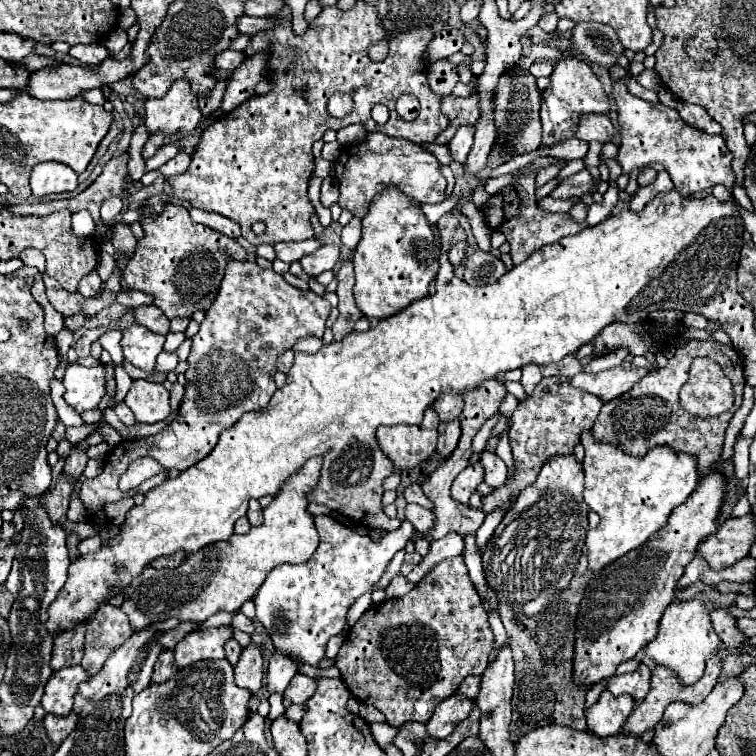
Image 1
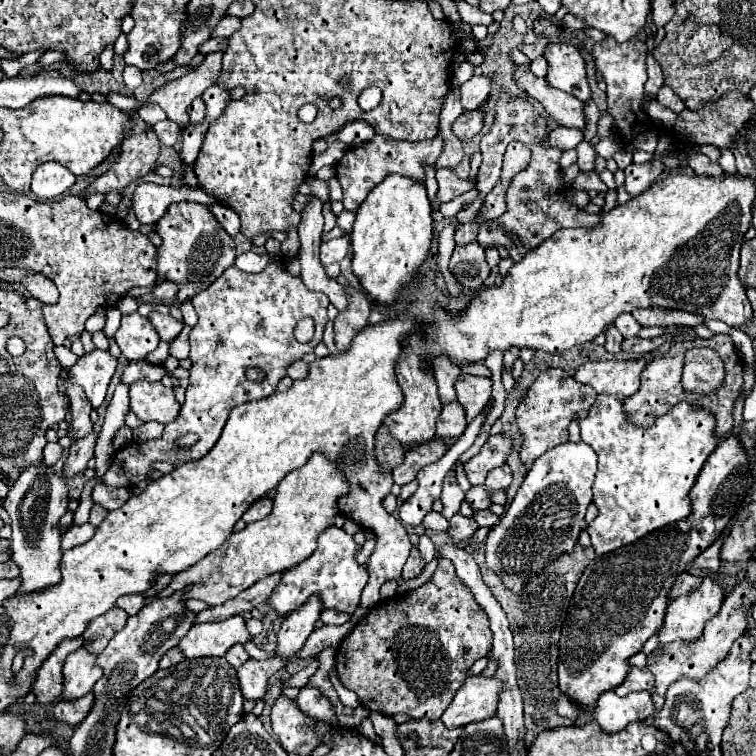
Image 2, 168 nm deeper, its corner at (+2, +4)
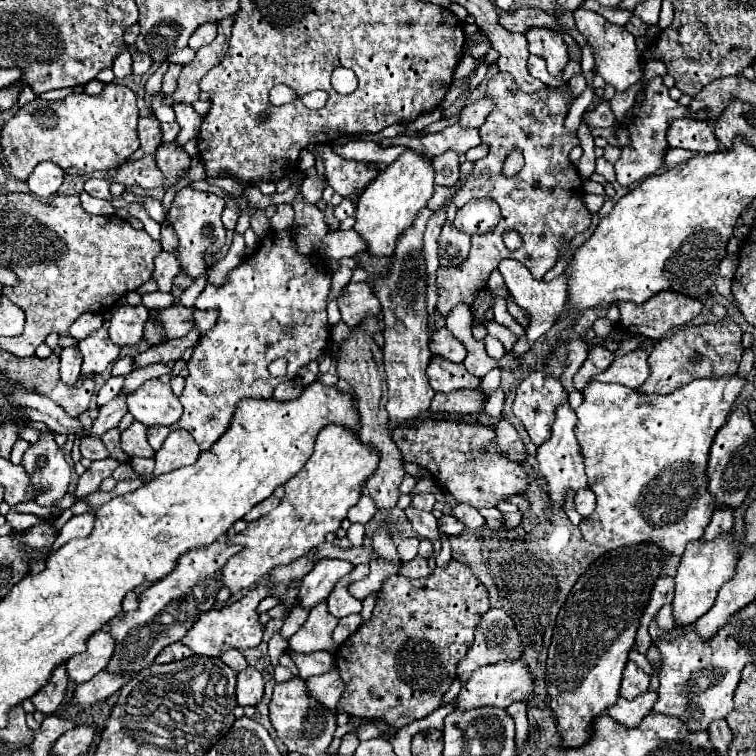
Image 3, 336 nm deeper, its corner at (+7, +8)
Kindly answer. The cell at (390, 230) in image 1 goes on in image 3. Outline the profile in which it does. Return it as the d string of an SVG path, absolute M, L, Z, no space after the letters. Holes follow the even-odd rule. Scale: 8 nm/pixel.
M407 150L391 166L383 168L379 176L359 194L353 230L365 240L369 256L389 258L395 252L399 236L413 226L417 214L433 196L433 176L431 162L425 156Z

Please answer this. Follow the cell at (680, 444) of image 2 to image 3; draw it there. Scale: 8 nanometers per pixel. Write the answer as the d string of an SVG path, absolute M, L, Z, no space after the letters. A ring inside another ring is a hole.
M739 376L701 378L677 388L667 396L659 396L641 394L621 384L603 384L593 380L583 392L585 402L575 410L579 418L575 436L585 454L589 488L597 494L595 512L583 518L579 524L583 538L607 550L627 544L657 542L677 556L683 554L687 542L699 540L713 514L713 498L709 498L709 492L705 490L709 448L717 430L725 424L735 398L743 390L743 384L745 380Z

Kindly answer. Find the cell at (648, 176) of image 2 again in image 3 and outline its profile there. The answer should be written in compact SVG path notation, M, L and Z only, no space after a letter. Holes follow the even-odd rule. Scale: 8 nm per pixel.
M653 78L647 86L645 86L645 102L641 108L633 106L633 110L629 110L629 116L625 120L625 126L629 128L631 134L631 144L623 148L621 158L615 162L615 174L617 174L617 182L621 186L629 186L635 184L651 174L655 174L661 164L663 164L663 150L667 148L667 128L669 122L675 118L693 118L693 114L689 114L687 106L681 106L679 102L669 98L669 90L663 84L661 78Z

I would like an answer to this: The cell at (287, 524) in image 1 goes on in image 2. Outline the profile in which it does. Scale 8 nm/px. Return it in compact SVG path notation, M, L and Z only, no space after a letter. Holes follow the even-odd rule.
M314 452L302 468L292 470L278 484L274 508L268 518L248 524L242 532L234 532L218 552L208 554L190 566L190 570L174 576L168 588L158 596L166 596L190 586L190 590L184 594L186 600L198 598L208 606L218 606L230 598L236 598L242 590L250 588L258 580L300 564L316 550L318 536L334 524L334 516L340 512L338 498L346 496L348 492L350 484L346 482L344 474L340 474L340 470L328 458L324 458L322 452Z

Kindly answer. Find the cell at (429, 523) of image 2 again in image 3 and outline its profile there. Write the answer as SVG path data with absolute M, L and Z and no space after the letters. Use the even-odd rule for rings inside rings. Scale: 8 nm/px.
M445 514L445 516L439 518L439 526L441 526L441 530L443 530L447 536L461 534L463 528L465 528L465 526L461 526L461 522L459 522L455 516L449 516L449 514Z

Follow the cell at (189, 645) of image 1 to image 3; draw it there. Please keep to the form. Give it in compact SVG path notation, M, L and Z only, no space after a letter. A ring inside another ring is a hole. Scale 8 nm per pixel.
M259 586L233 604L227 604L219 610L213 608L209 612L203 612L181 642L187 648L191 648L193 654L201 654L201 656L221 656L229 648L243 650L243 648L259 646L259 642L263 638L263 626L257 622L257 604L263 598L267 598L269 594L271 594L271 590L267 586Z

